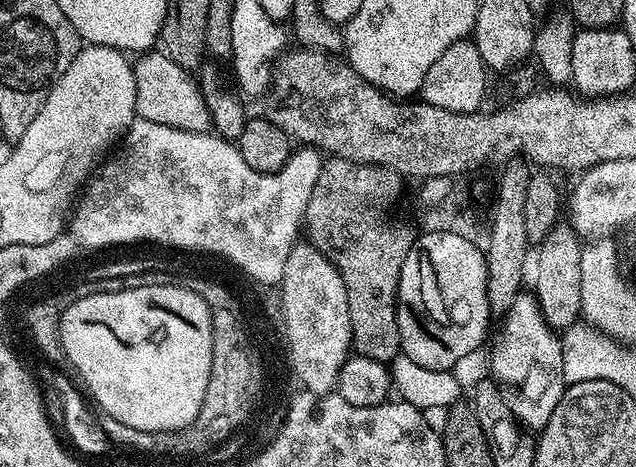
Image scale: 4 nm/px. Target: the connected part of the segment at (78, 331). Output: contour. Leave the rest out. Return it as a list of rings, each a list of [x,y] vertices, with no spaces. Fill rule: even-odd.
[[[152,285],[148,288],[127,289],[124,292],[103,292],[96,295],[81,297],[60,317],[60,344],[66,355],[66,362],[75,366],[77,374],[83,378],[86,394],[95,398],[98,410],[108,414],[112,421],[122,423],[124,427],[132,427],[138,431],[179,431],[187,427],[197,417],[201,409],[201,401],[205,401],[205,389],[211,376],[213,361],[213,321],[212,309],[197,293],[180,285]]]

